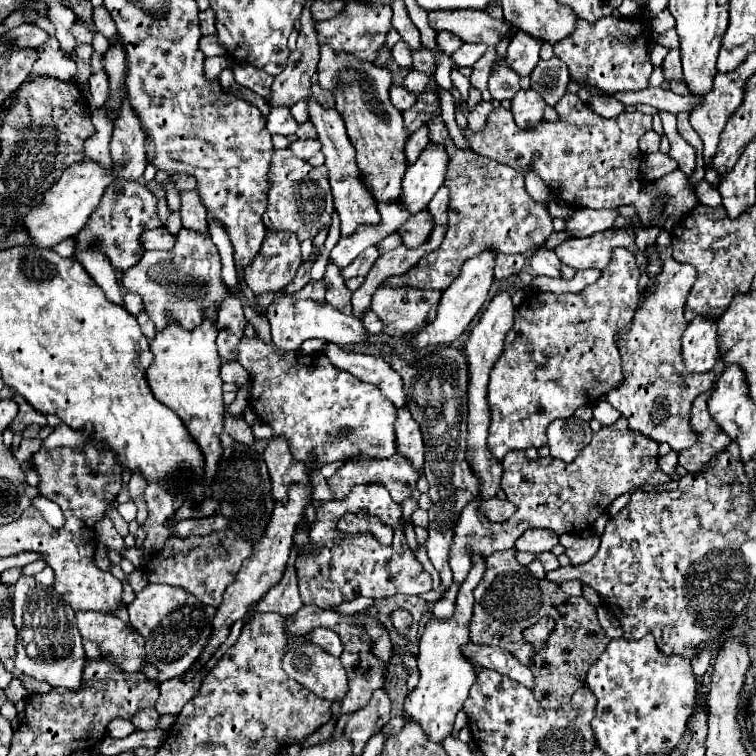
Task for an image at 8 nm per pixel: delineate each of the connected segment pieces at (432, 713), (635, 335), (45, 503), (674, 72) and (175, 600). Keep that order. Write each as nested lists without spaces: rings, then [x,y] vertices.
[[[474,557],[472,569],[466,577],[466,581],[460,587],[460,593],[456,597],[456,611],[448,619],[428,619],[422,637],[420,637],[420,651],[418,651],[418,669],[420,669],[420,681],[416,689],[406,695],[404,699],[404,713],[414,717],[426,737],[434,743],[442,743],[450,733],[454,725],[456,713],[462,709],[470,687],[476,683],[476,669],[472,663],[466,661],[460,647],[468,643],[468,623],[472,619],[472,607],[474,597],[472,591],[482,579],[484,573],[484,559]]]
[[[666,229],[660,231],[656,249],[662,269],[654,277],[654,283],[640,295],[630,325],[618,329],[618,351],[622,355],[624,381],[616,391],[606,395],[606,401],[628,419],[630,429],[636,429],[658,443],[666,441],[672,449],[682,451],[696,443],[696,435],[690,429],[692,401],[714,385],[716,375],[690,375],[686,373],[680,357],[680,337],[688,325],[684,319],[684,303],[696,281],[696,269],[674,261],[670,233]]]
[[[38,495],[38,499],[34,499],[34,503],[32,503],[36,509],[40,509],[40,513],[44,515],[44,519],[52,525],[52,527],[62,527],[64,525],[64,513],[62,513],[62,509],[58,509],[58,505],[54,505],[52,501],[48,501],[48,499],[44,499],[44,496]]]
[[[670,49],[664,63],[662,63],[662,69],[664,69],[664,79],[670,83],[670,81],[682,81],[682,53],[680,49]]]
[[[148,583],[128,605],[128,613],[130,623],[146,641],[146,659],[158,669],[158,681],[162,683],[174,677],[182,677],[182,673],[186,673],[194,665],[198,653],[202,653],[202,645],[210,641],[216,609],[202,605],[198,597],[186,593],[184,589]]]

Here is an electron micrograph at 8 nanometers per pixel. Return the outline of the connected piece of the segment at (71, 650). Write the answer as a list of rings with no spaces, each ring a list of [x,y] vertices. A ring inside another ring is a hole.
[[[20,577],[16,583],[12,609],[14,625],[18,629],[16,669],[38,681],[46,681],[52,687],[78,689],[86,655],[72,607],[62,599],[60,593],[54,591],[54,587],[42,585],[34,577]]]

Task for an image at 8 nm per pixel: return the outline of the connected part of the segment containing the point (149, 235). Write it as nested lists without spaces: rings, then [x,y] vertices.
[[[158,227],[154,231],[146,231],[140,237],[144,249],[172,249],[176,243],[176,237],[170,235],[164,227]]]

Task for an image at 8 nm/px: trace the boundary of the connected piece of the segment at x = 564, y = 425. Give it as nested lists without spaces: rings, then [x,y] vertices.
[[[556,419],[546,429],[550,455],[562,459],[564,463],[572,463],[578,453],[590,443],[590,427],[582,419]]]

